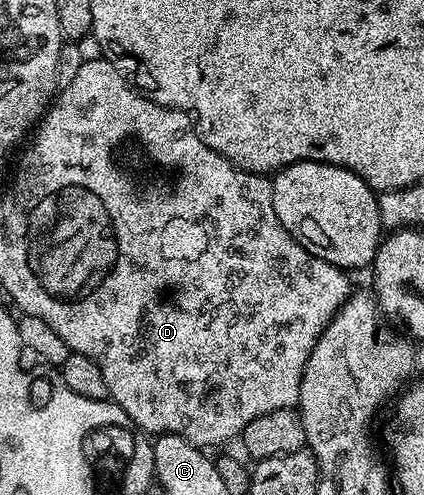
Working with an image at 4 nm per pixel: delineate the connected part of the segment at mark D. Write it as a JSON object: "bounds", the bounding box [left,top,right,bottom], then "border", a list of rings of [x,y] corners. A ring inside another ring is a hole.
{"bounds":[16,57,352,449],"border":[[[104,57],[98,59],[90,59],[87,63],[82,63],[74,71],[74,76],[70,80],[65,80],[64,86],[57,92],[56,98],[53,100],[52,106],[42,116],[37,124],[36,130],[33,132],[32,138],[29,140],[30,148],[22,155],[22,160],[16,164],[16,170],[20,173],[20,181],[24,179],[24,185],[20,183],[20,191],[26,195],[24,199],[28,201],[30,207],[42,207],[42,209],[28,209],[36,211],[36,217],[26,215],[26,231],[34,231],[40,235],[48,235],[48,237],[28,237],[30,241],[30,267],[32,271],[36,271],[38,275],[38,285],[44,283],[46,287],[46,297],[32,297],[32,315],[40,317],[46,321],[48,325],[52,325],[52,329],[56,329],[56,333],[60,333],[60,337],[64,337],[66,344],[70,346],[71,351],[76,353],[84,353],[84,357],[92,357],[92,361],[96,361],[96,365],[100,365],[100,373],[104,373],[104,381],[108,381],[108,389],[110,390],[109,398],[113,402],[120,405],[120,409],[124,409],[127,420],[131,424],[138,426],[139,432],[145,433],[150,437],[159,435],[179,435],[184,437],[196,447],[203,449],[211,449],[217,443],[226,443],[229,439],[237,440],[242,434],[242,430],[249,425],[256,417],[264,417],[264,413],[272,413],[279,411],[285,407],[293,408],[298,402],[298,394],[300,393],[300,381],[302,380],[302,370],[308,361],[308,357],[312,353],[312,349],[316,345],[316,341],[324,333],[324,329],[332,321],[332,317],[336,317],[336,313],[346,303],[352,294],[352,286],[350,287],[350,279],[343,268],[332,265],[328,261],[324,261],[315,255],[309,255],[301,245],[294,240],[293,236],[288,233],[288,229],[284,229],[284,225],[280,221],[280,217],[276,217],[276,205],[272,205],[272,182],[266,175],[256,175],[253,171],[243,171],[234,163],[223,157],[220,153],[216,153],[212,149],[208,149],[208,145],[204,145],[204,141],[198,136],[195,124],[192,122],[191,116],[184,111],[177,111],[175,107],[162,107],[159,103],[154,103],[147,99],[141,91],[135,89],[130,80],[126,76],[113,67]],[[30,179],[44,179],[40,183],[44,185],[30,185]]]}

